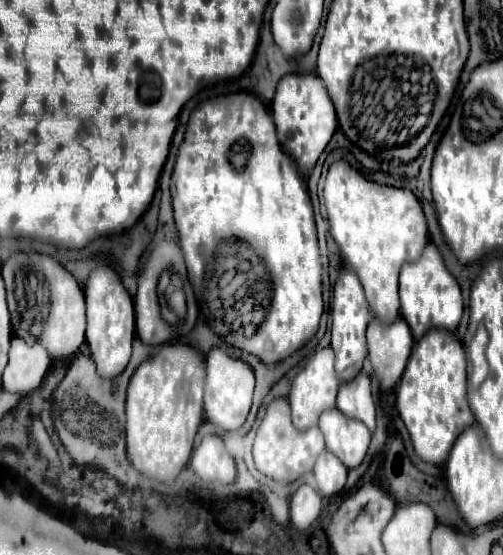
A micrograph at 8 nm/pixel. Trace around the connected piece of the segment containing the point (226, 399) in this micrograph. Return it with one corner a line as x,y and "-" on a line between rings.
211,349
207,355
207,381
205,381
205,419
223,431
237,431
251,409
255,375
251,367
239,359
231,359
221,349

